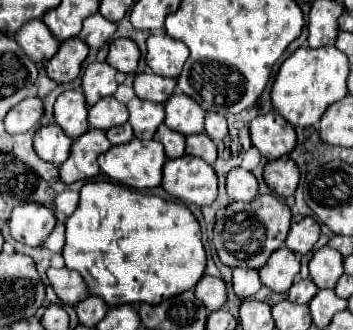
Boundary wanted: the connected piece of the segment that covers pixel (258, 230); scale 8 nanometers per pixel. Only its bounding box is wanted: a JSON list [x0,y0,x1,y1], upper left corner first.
[214,194,290,270]

